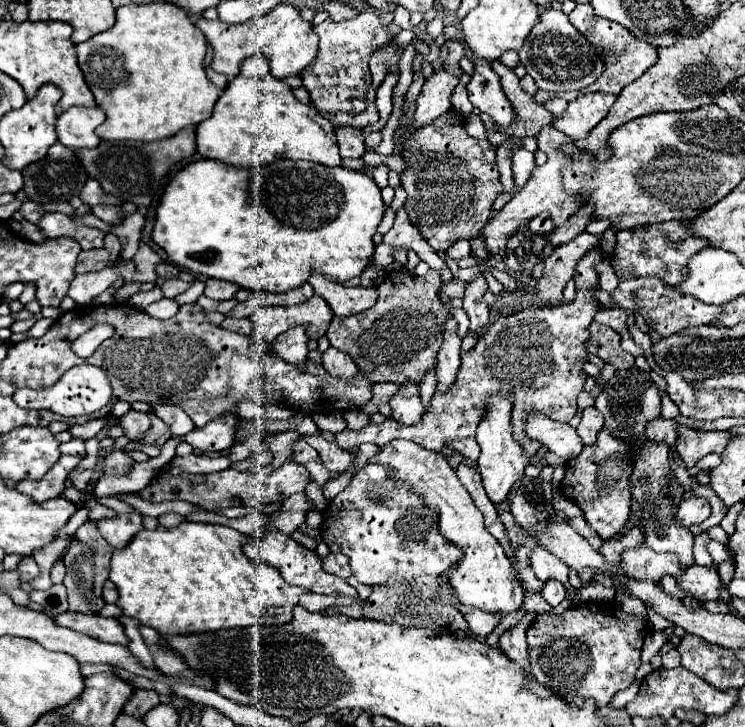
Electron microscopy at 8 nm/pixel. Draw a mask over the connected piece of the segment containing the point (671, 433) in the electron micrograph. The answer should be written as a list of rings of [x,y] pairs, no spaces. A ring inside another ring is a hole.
[[[659,416],[659,420],[655,420],[655,424],[651,424],[651,428],[647,428],[647,436],[655,442],[665,442],[671,448],[675,448],[677,424],[675,424],[675,420],[663,420]]]

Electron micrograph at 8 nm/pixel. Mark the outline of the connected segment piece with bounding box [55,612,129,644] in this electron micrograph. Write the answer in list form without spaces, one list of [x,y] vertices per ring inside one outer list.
[[[63,612],[55,618],[57,624],[63,624],[71,630],[83,632],[95,640],[111,642],[111,644],[129,644],[129,636],[125,634],[123,624],[117,618],[103,616],[79,616],[79,612]]]

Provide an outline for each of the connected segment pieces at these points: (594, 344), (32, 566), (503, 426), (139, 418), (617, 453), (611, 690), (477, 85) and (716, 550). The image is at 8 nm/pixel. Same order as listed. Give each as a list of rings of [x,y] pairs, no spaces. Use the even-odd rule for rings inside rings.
[[[597,322],[591,324],[591,340],[587,342],[587,350],[599,356],[603,362],[613,364],[617,370],[635,366],[635,358],[621,348],[619,334],[607,326],[597,326]]]
[[[21,558],[19,566],[17,566],[17,572],[19,572],[21,582],[29,582],[31,578],[35,578],[39,574],[39,566],[35,564],[33,558]]]
[[[499,394],[489,396],[487,414],[477,428],[477,444],[481,446],[481,456],[477,460],[477,466],[479,466],[483,488],[495,506],[509,496],[511,488],[515,486],[519,476],[525,472],[525,466],[529,464],[529,456],[525,456],[525,452],[511,436],[511,406],[513,404],[509,398],[503,398]]]
[[[129,410],[125,416],[119,418],[119,426],[125,430],[125,436],[131,440],[137,440],[141,434],[147,432],[147,428],[151,426],[151,420],[147,418],[147,414]]]
[[[599,432],[597,442],[593,446],[585,446],[583,452],[567,462],[565,478],[561,480],[561,494],[577,504],[587,520],[587,524],[603,538],[609,540],[627,522],[629,508],[631,508],[631,492],[627,484],[627,476],[631,474],[631,462],[627,456],[629,444],[607,436],[607,432]]]
[[[613,602],[577,604],[561,616],[539,614],[527,630],[533,678],[563,696],[569,704],[583,704],[585,698],[593,698],[597,706],[603,706],[635,680],[647,630],[647,618],[625,614]]]
[[[487,60],[475,62],[475,72],[471,82],[467,84],[469,100],[473,106],[477,106],[481,112],[489,114],[501,132],[505,132],[513,122],[513,106],[509,104],[507,96],[501,90],[499,76],[491,70],[491,64]]]
[[[711,540],[709,544],[707,544],[707,550],[709,550],[709,554],[711,554],[711,558],[713,558],[713,562],[723,562],[727,556],[729,556],[729,552],[727,552],[727,548],[723,546],[723,544],[719,544],[719,542],[715,542],[715,540]]]

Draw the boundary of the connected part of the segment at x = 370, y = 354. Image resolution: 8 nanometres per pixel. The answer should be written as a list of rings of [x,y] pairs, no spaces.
[[[429,270],[423,278],[409,272],[387,274],[377,286],[379,300],[371,310],[347,318],[333,316],[327,330],[329,344],[347,352],[369,382],[421,382],[425,372],[435,364],[449,318],[439,300],[439,286],[441,276],[437,270]]]

